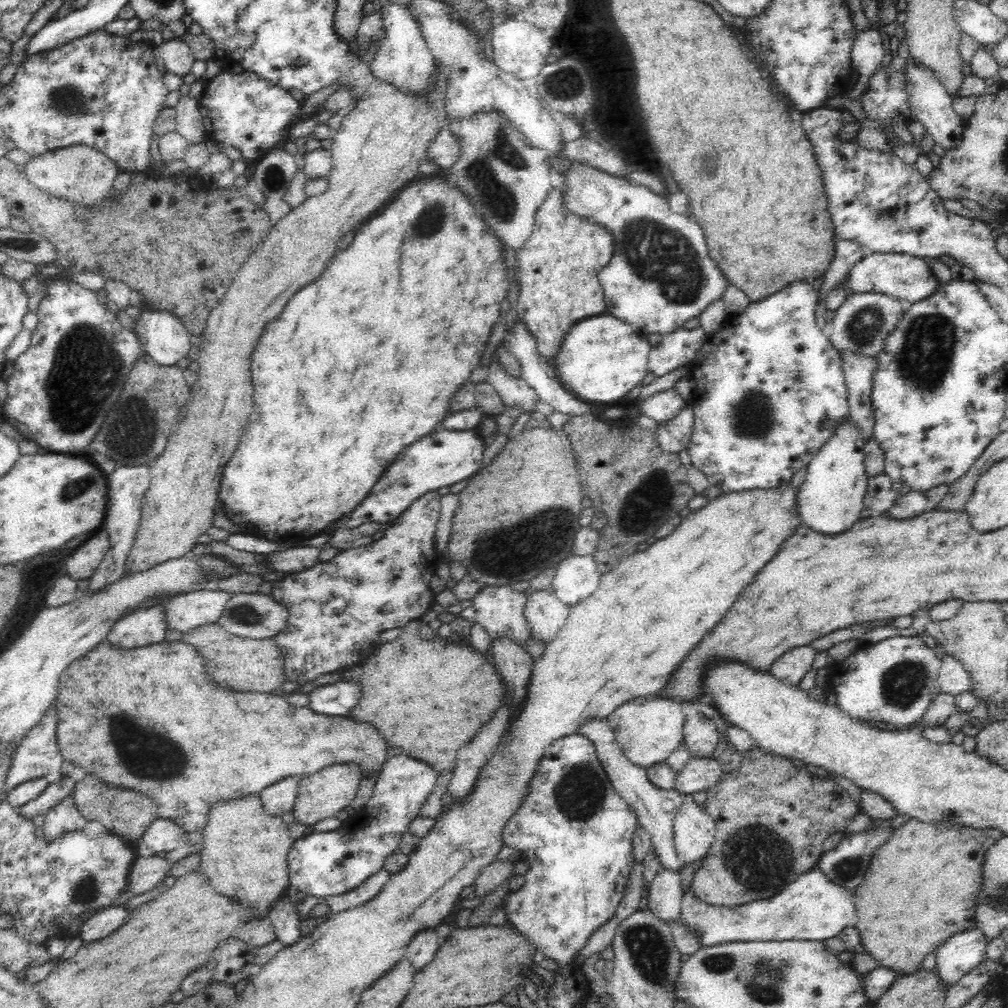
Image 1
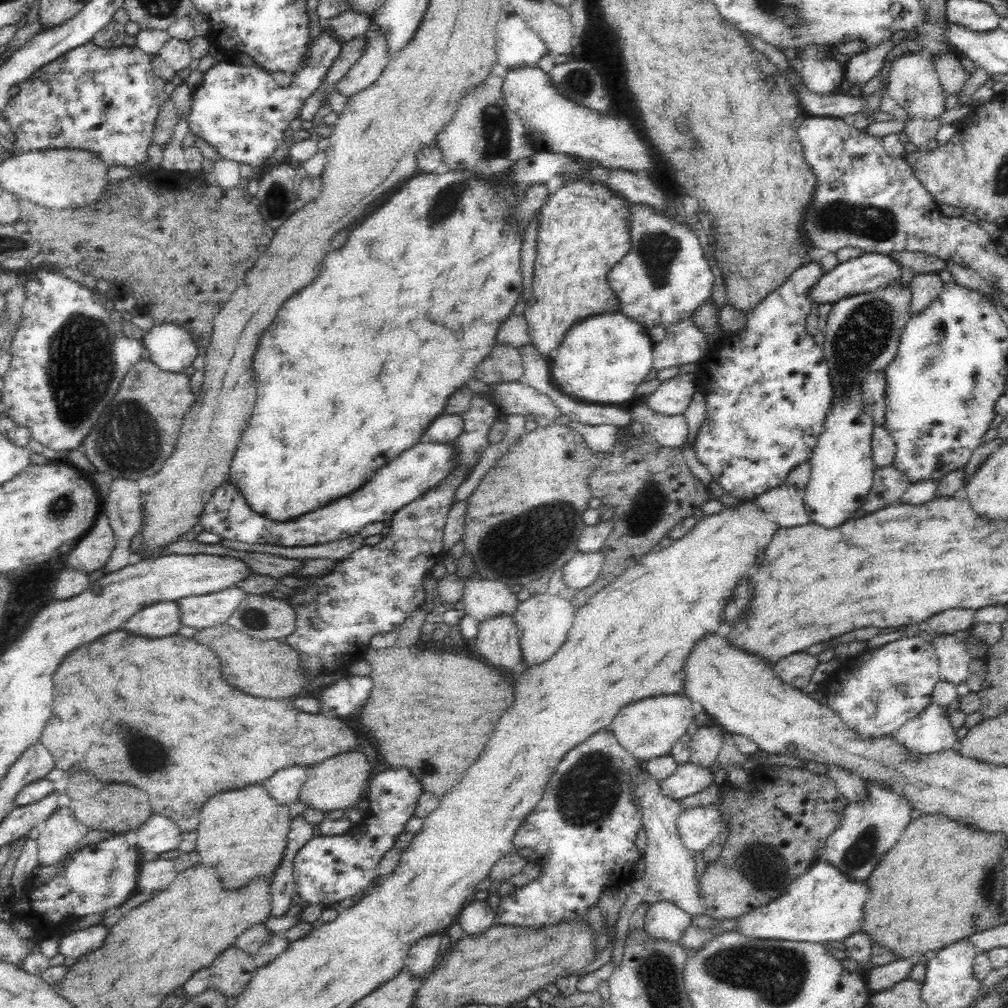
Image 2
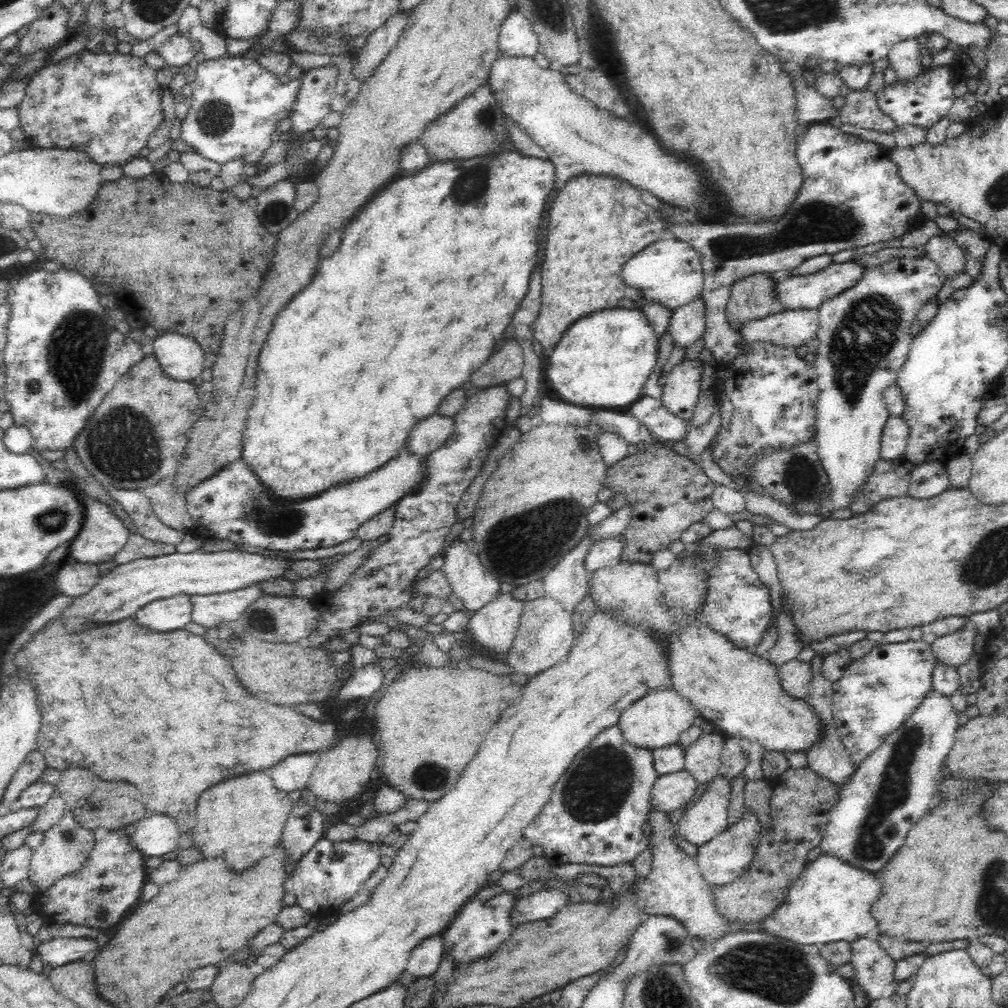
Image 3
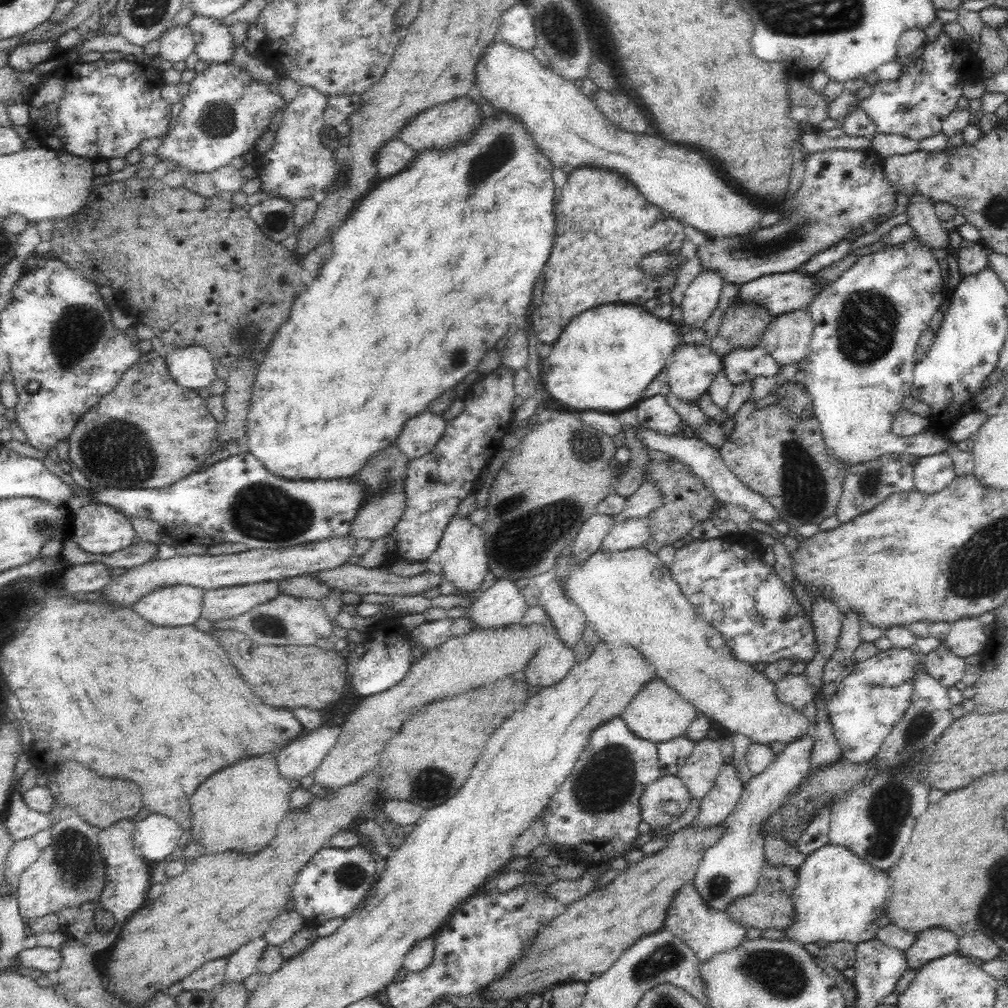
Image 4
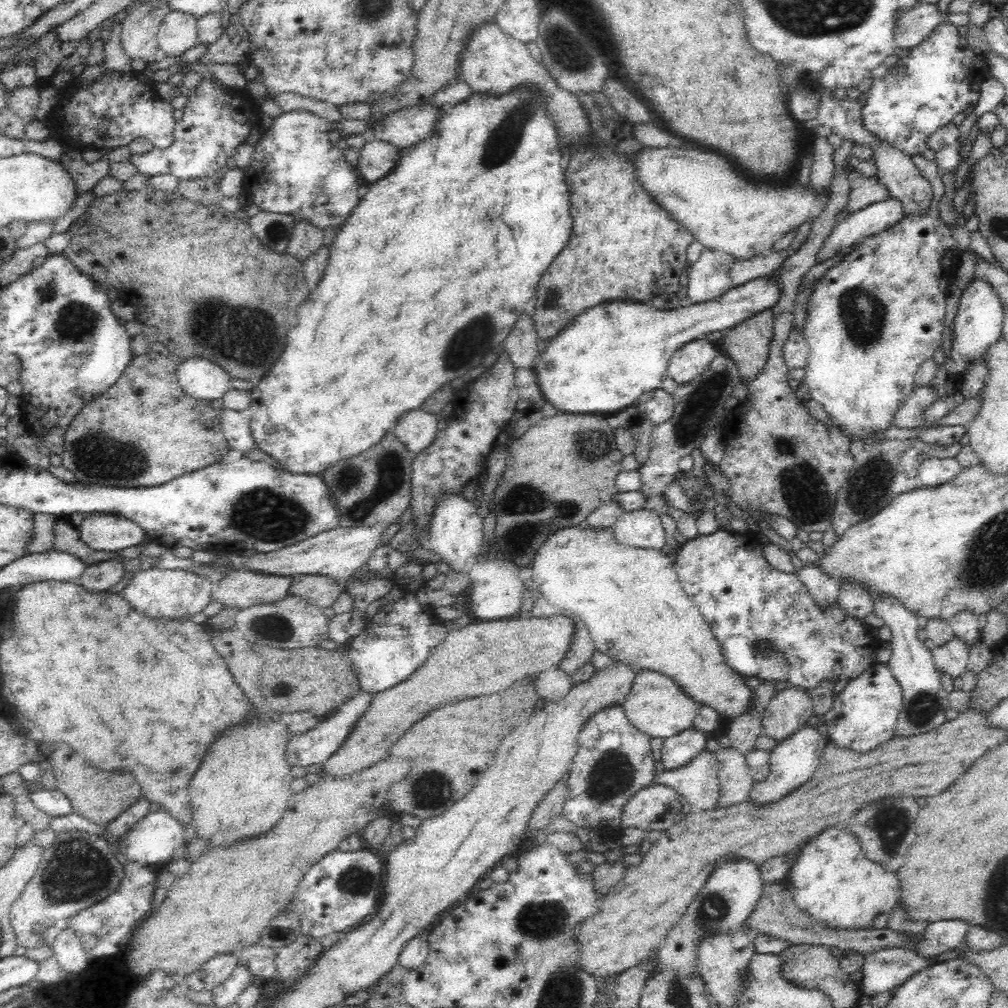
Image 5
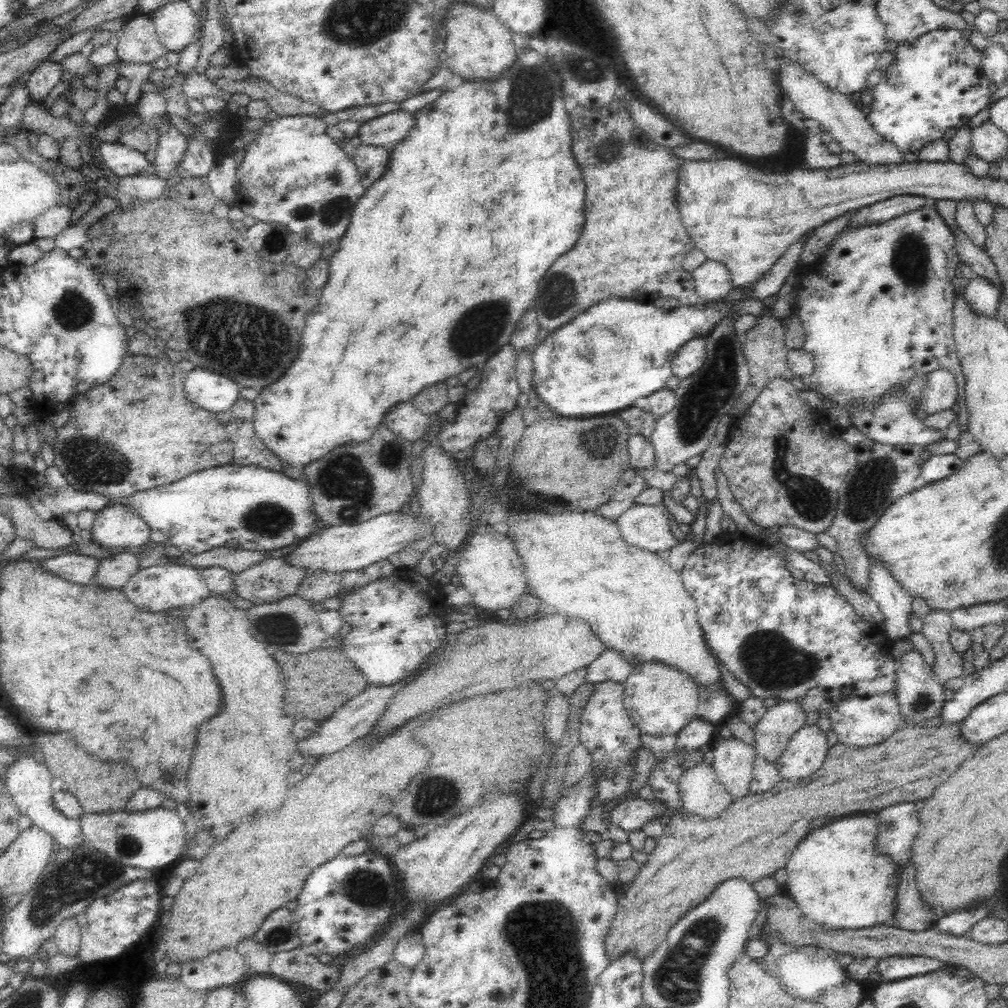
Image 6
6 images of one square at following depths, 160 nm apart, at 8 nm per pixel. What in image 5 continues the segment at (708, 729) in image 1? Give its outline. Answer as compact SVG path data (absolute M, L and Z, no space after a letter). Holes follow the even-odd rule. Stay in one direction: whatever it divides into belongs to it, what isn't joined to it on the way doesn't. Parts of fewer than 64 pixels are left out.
M704 750L684 766L664 770L659 773L656 772L653 783L664 784L664 786L674 789L674 791L680 794L682 799L691 806L691 810L696 813L712 810L717 807L716 804L718 804L721 794L719 788L718 765L717 754L712 751Z

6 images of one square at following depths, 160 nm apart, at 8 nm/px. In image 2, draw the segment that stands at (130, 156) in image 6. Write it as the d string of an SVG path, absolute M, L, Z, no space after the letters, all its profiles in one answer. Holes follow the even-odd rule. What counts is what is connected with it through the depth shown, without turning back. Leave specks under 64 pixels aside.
M327 30L322 31L310 46L302 66L292 75L292 81L287 87L277 86L272 73L264 70L260 65L242 66L231 61L217 61L210 69L203 72L202 81L193 89L188 116L189 132L193 132L196 138L213 146L220 158L247 164L254 169L263 168L267 158L288 138L290 122L297 118L302 103L306 102L306 99L318 88L332 63L338 58L343 44L344 42L333 38Z

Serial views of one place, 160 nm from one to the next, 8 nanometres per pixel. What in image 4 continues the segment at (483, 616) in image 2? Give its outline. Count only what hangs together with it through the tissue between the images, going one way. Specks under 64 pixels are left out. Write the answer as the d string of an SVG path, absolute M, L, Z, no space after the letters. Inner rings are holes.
M456 513L446 526L438 548L427 558L428 562L439 562L442 565L442 577L446 578L459 590L460 594L470 595L480 588L488 572L488 551L486 551L486 535L481 525L472 523L469 517Z

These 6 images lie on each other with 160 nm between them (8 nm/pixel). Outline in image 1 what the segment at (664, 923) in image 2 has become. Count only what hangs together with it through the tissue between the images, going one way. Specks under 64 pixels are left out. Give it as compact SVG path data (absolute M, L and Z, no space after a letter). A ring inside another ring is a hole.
M660 868L650 884L648 908L649 912L664 922L678 921L683 898L682 877L680 870Z

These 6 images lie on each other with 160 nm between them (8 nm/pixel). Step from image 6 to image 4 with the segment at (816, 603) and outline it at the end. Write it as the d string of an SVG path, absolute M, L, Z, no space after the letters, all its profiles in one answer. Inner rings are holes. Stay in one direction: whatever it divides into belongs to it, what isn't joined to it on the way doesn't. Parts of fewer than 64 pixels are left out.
M724 536L693 539L676 550L669 569L698 614L722 635L734 659L752 667L781 659L808 666L816 657L811 615L804 615L792 587L778 577L776 569L753 558L744 542L736 538L725 542Z

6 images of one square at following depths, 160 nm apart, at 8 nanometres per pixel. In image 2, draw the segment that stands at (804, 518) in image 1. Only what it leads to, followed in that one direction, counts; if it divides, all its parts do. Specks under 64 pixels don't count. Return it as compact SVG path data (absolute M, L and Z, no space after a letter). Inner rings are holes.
M890 285L843 298L827 315L823 351L830 369L834 398L827 410L817 446L810 458L812 476L806 484L804 506L810 522L826 528L840 526L861 508L873 485L872 434L874 418L862 405L862 382L870 372L884 373L894 360L904 326L910 320L911 285Z

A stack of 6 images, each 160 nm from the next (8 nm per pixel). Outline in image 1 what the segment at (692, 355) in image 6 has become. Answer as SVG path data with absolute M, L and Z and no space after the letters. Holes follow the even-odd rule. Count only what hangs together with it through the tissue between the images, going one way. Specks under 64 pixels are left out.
M674 387L650 397L638 400L640 412L658 423L665 423L668 419L680 414L685 406L685 400Z

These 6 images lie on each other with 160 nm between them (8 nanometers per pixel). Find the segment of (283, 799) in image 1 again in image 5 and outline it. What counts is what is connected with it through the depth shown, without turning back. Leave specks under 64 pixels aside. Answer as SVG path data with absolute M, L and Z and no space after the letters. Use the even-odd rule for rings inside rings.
M360 692L358 696L354 696L348 702L344 702L338 708L338 712L332 714L330 718L318 722L314 728L305 733L291 737L292 740L289 739L288 748L286 748L286 761L290 763L290 766L303 767L311 764L320 766L323 762L326 762L346 742L346 738L350 736L350 732L352 732L358 720L368 711L368 706L370 706L374 695L374 693L370 692Z

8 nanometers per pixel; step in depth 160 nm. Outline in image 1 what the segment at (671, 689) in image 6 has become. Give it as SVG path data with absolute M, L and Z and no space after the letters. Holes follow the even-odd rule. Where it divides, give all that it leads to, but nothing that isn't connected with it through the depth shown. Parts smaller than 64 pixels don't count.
M638 697L621 704L609 715L609 724L614 730L616 742L630 762L646 769L665 760L683 743L683 727L686 714L682 712L683 703L666 697Z

